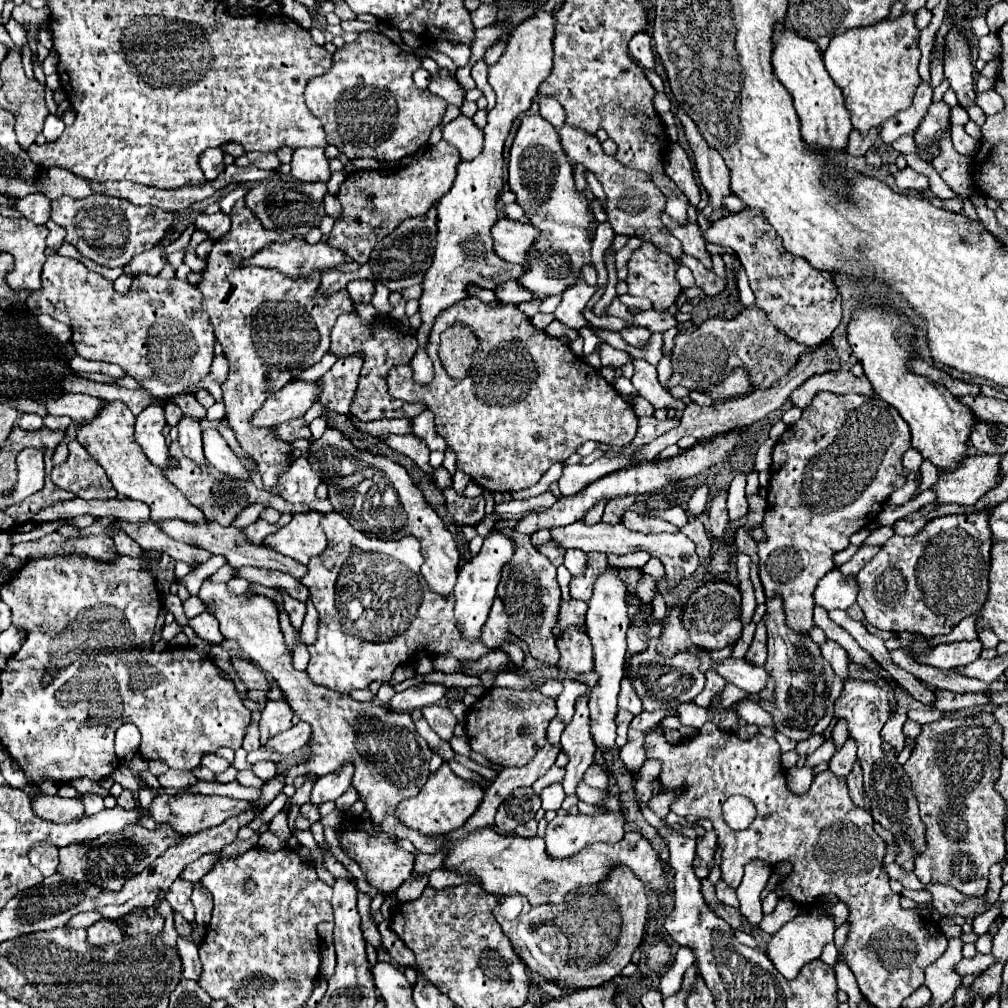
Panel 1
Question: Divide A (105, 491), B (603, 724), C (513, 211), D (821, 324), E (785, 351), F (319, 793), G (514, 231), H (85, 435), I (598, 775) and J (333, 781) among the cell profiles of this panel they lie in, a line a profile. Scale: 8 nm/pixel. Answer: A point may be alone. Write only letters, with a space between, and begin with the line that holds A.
A
B
C
D
E
F J
G
H
I

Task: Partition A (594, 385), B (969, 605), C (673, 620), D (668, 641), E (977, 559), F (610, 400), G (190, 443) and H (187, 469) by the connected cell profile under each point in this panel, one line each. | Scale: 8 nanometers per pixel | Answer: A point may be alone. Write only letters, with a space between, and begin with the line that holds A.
A F
B E
C D
G
H

